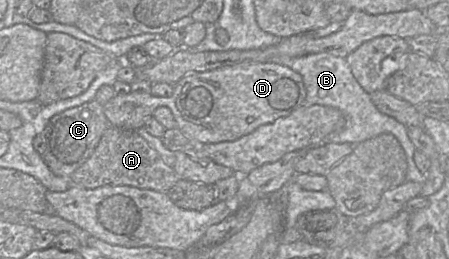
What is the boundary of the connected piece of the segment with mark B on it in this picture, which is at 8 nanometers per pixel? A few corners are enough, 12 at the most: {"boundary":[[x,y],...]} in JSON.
{"boundary":[[278,56],[302,76],[303,106],[329,106],[346,125],[328,142],[393,134],[406,181],[422,184],[407,127],[377,109],[346,58]]}

